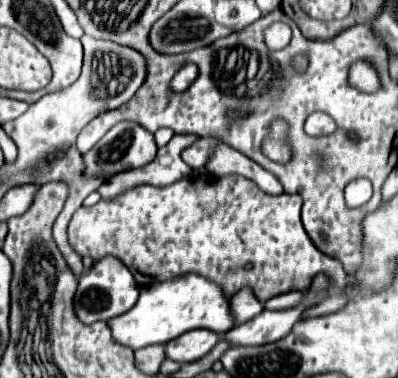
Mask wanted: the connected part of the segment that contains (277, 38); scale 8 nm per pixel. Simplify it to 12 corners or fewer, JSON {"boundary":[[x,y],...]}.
{"boundary":[[282,21],[264,31],[268,49],[280,51],[292,39],[292,31]]}

